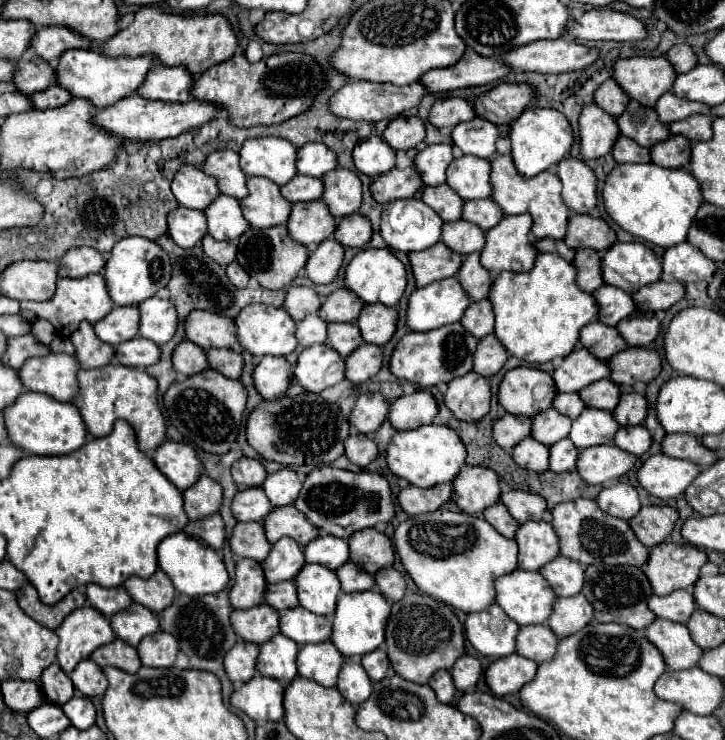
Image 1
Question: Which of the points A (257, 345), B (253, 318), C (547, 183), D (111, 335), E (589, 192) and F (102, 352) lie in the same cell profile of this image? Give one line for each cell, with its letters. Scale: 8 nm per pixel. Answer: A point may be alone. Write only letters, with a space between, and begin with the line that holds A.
A B
C
D
E
F

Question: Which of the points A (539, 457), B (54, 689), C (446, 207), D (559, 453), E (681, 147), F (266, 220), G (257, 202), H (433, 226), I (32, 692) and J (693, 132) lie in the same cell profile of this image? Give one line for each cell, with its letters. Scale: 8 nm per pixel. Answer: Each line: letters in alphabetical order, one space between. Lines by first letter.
A
B
C
D
E
F G
H
I
J

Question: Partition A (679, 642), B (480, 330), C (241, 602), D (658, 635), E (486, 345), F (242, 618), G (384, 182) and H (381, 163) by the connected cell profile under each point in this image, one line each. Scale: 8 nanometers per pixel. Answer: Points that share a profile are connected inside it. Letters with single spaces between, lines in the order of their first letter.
A D
B
C
E
F
G
H

